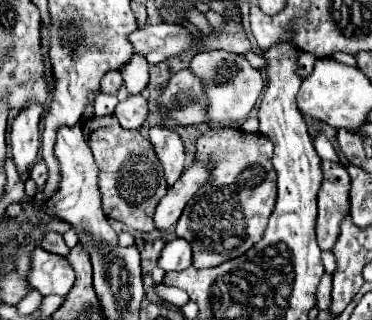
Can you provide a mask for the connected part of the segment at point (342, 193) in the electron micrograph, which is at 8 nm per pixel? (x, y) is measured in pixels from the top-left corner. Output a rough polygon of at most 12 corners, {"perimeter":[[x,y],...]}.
{"perimeter":[[322,161],[318,245],[332,251],[350,213],[350,177]]}

